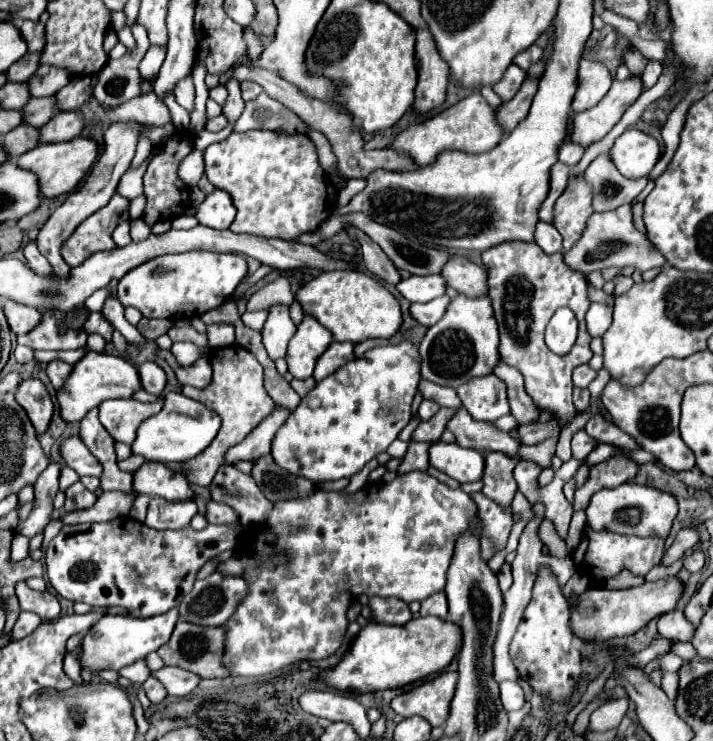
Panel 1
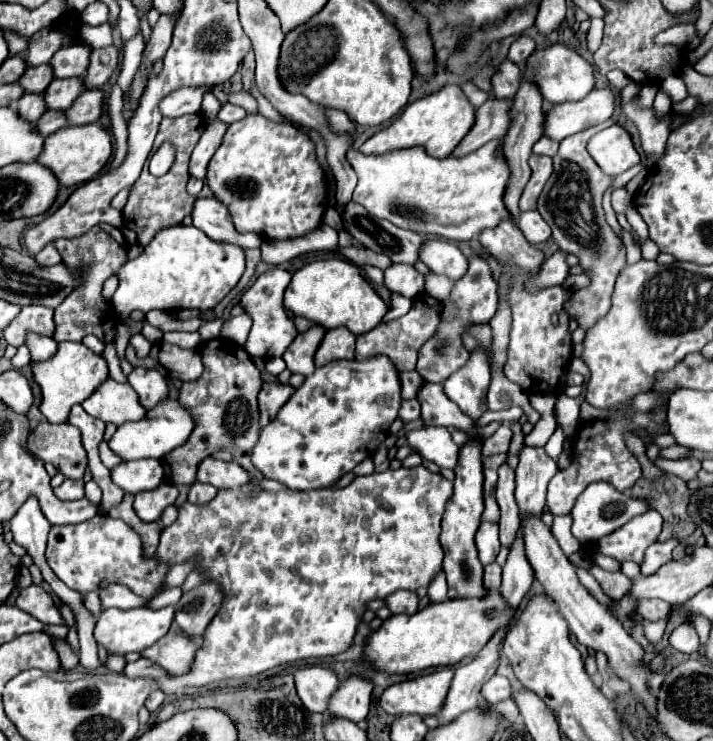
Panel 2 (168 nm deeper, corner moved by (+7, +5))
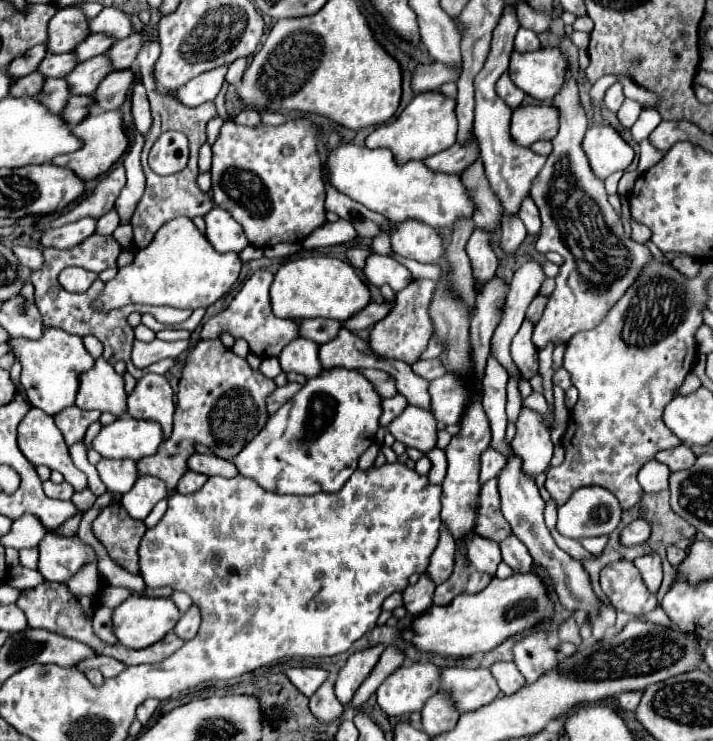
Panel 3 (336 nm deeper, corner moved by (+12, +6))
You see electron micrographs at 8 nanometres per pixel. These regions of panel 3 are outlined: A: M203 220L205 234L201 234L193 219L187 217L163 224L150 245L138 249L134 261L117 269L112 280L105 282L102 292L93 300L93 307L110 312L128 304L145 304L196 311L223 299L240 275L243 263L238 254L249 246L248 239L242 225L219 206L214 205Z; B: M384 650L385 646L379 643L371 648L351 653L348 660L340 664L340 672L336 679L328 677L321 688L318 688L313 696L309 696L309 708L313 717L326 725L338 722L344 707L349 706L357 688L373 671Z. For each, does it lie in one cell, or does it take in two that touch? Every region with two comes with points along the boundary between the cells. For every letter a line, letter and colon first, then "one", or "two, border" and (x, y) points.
A: two, border (205, 234), (207, 241), (218, 251), (233, 251), (237, 254)
B: two, border (335, 680), (335, 697), (344, 706)

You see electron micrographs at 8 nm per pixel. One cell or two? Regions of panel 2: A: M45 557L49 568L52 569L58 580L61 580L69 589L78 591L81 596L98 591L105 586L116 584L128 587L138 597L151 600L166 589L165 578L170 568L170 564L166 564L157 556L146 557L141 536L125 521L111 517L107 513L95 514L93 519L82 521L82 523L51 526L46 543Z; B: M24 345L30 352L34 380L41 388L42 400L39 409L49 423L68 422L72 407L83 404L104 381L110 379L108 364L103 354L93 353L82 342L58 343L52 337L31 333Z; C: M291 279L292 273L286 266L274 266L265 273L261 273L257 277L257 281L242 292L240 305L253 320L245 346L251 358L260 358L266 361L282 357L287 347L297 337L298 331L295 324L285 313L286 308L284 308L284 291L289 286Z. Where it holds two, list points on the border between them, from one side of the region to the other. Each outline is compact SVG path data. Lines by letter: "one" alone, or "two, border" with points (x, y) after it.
A: one
B: two, border (58, 343), (57, 349), (51, 357), (43, 361), (31, 363)
C: one

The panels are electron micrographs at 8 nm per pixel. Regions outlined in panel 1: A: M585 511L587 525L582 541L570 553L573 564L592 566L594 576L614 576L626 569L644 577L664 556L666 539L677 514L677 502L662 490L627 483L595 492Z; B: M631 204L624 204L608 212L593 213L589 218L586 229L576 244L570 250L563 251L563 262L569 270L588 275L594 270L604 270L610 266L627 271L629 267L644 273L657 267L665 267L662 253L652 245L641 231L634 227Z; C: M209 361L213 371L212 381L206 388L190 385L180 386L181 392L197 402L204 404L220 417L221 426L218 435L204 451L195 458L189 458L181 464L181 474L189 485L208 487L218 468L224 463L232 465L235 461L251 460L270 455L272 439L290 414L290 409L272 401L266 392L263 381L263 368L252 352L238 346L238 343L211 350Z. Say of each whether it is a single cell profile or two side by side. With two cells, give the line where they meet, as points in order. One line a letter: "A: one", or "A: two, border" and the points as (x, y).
A: two, border (586, 525), (594, 530), (606, 530), (621, 534), (643, 536), (658, 534), (665, 539)
B: one
C: two, border (275, 404), (244, 439), (233, 445), (224, 454), (225, 462)

